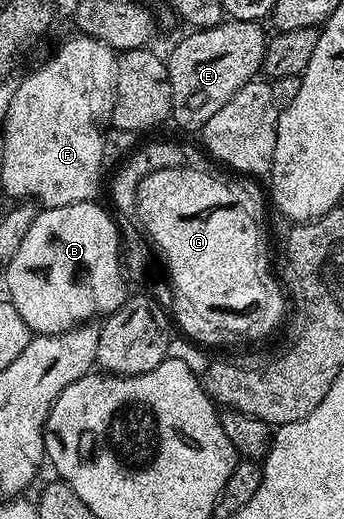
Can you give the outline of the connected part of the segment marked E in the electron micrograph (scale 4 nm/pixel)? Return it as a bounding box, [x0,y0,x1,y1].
[166,18,268,132]

